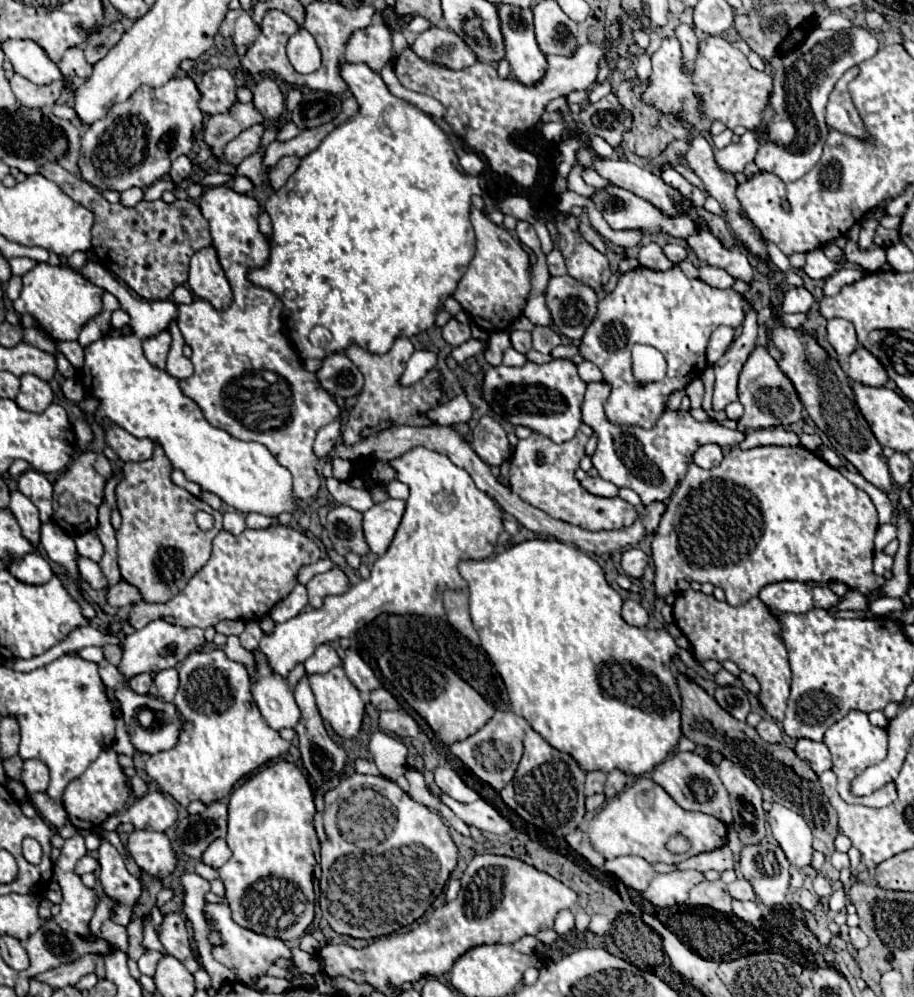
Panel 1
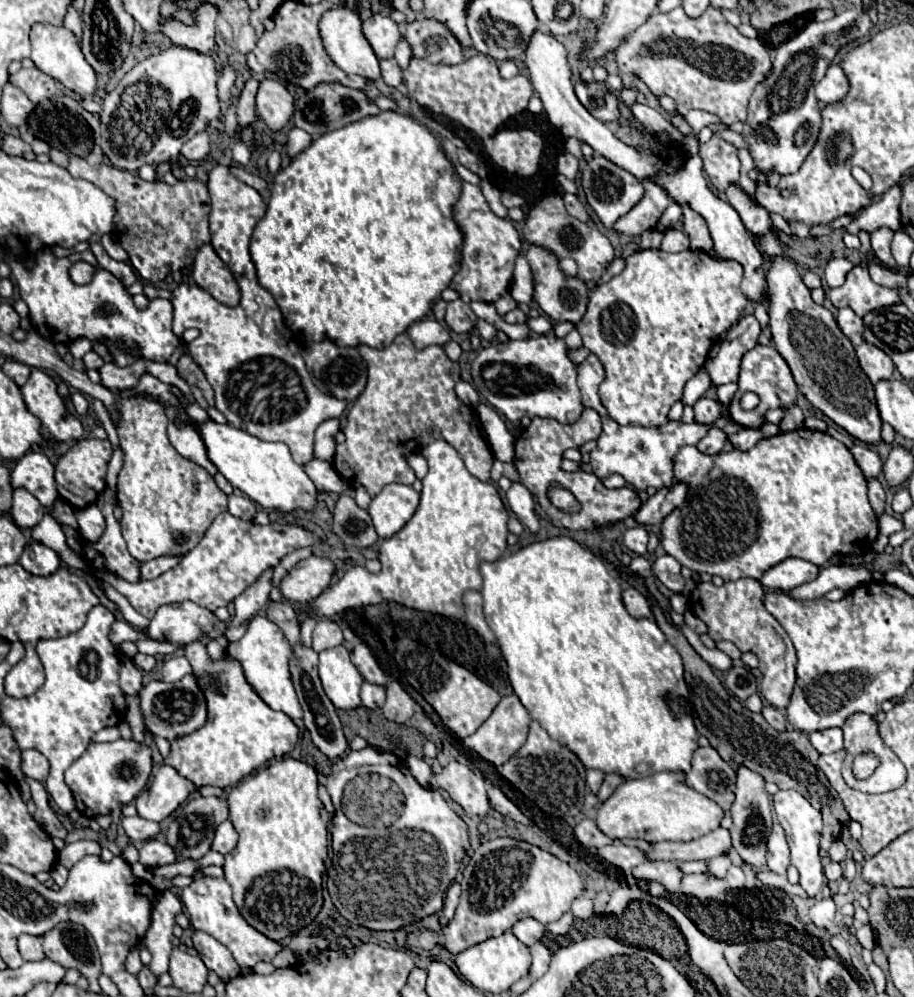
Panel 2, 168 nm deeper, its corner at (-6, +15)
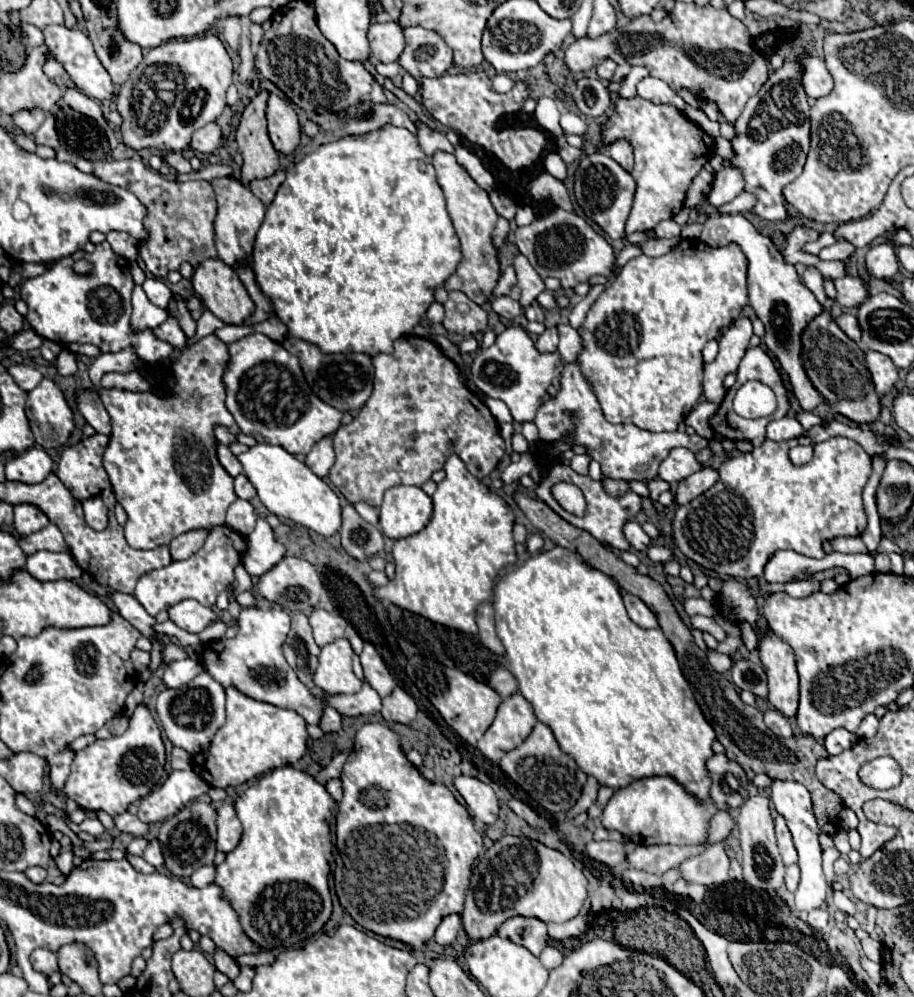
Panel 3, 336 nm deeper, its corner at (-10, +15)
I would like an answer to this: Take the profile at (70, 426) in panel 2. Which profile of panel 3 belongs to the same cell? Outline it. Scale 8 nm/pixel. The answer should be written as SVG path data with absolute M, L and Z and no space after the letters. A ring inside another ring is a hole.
M42 379L40 385L28 393L26 417L36 443L44 449L64 445L74 431L74 415L62 391L50 379Z

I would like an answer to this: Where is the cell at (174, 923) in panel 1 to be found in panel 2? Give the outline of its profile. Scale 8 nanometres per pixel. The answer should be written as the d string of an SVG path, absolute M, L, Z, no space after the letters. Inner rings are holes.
M194 931L192 943L194 943L194 949L198 951L200 959L204 961L204 965L208 969L212 969L222 981L230 981L236 975L240 975L238 963L234 961L232 953L222 943L218 943L214 937L210 937L204 931Z

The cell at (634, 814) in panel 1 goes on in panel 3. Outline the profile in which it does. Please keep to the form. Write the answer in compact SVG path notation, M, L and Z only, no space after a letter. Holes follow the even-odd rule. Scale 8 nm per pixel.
M648 777L630 783L628 787L616 789L604 813L600 817L606 829L622 833L626 839L638 845L702 845L708 831L708 819L716 813L714 803L698 803L690 793L682 789L670 777Z

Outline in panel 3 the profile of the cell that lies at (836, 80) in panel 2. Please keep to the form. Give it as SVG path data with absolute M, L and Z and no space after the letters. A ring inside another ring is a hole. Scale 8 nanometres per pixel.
M804 55L800 57L800 67L802 67L802 89L810 99L818 99L830 93L834 81L820 57Z

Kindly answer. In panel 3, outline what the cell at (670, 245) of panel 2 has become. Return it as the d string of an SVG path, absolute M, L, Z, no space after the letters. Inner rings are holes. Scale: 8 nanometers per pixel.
M666 219L654 227L654 233L656 237L680 237L680 225L674 219Z

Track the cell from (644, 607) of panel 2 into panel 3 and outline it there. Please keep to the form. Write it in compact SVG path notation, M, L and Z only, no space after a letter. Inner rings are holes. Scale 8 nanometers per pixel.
M624 593L624 605L626 605L626 611L630 615L630 619L638 625L638 627L644 627L644 629L658 629L658 619L656 615L644 605L642 599L638 599L636 595L630 595L630 593Z

